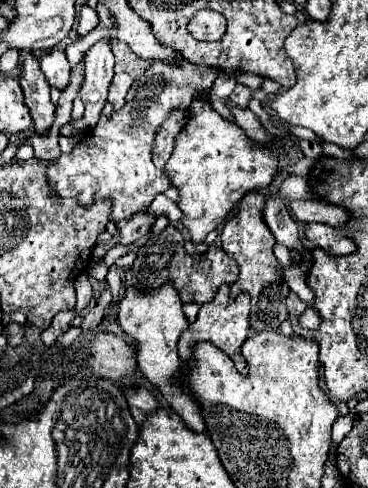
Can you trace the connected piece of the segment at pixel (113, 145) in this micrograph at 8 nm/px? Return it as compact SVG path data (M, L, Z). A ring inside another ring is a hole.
M181 60L181 66L165 66L151 62L151 68L137 78L129 90L127 106L111 118L101 116L99 124L73 146L69 154L57 156L47 168L47 182L61 198L75 198L81 206L91 206L97 200L111 200L109 218L113 222L131 218L149 208L153 198L169 188L169 178L151 162L151 144L157 126L171 114L173 108L189 108L197 90L209 90L217 78L217 70Z

